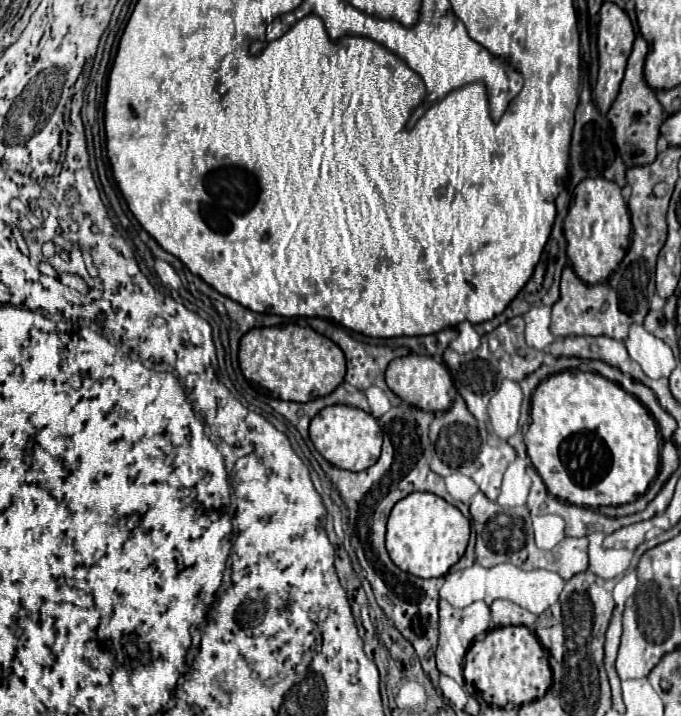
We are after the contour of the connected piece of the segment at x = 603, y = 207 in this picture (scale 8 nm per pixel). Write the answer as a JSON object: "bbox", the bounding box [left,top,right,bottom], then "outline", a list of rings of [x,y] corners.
{"bbox":[564,177,630,285],"outline":[[[596,177],[584,179],[574,191],[574,203],[564,219],[564,237],[568,241],[568,259],[576,275],[590,285],[596,285],[610,277],[610,273],[624,259],[630,245],[630,213],[620,187],[614,181]]]}

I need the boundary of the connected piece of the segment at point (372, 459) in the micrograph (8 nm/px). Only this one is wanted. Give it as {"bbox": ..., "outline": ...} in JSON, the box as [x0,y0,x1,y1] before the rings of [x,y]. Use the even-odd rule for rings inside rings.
{"bbox":[310,405,382,473],"outline":[[[332,405],[322,409],[310,421],[310,439],[328,463],[354,473],[372,467],[380,459],[382,451],[382,429],[378,421],[370,413],[346,405]]]}

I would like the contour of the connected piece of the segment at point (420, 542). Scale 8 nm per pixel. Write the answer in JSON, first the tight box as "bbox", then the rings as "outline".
{"bbox":[386,493,470,579],"outline":[[[410,493],[398,501],[388,519],[386,549],[390,559],[406,573],[422,579],[444,577],[460,561],[470,537],[470,521],[448,501],[434,493]]]}

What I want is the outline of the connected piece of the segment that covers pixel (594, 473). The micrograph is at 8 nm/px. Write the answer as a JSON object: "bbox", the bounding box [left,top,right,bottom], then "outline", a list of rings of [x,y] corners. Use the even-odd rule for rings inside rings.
{"bbox":[524,371,660,507],"outline":[[[562,371],[542,381],[532,395],[532,421],[524,433],[524,443],[534,469],[540,473],[550,495],[570,505],[580,507],[616,507],[636,501],[646,493],[652,479],[658,475],[660,441],[658,427],[650,411],[620,385],[598,373]]]}

